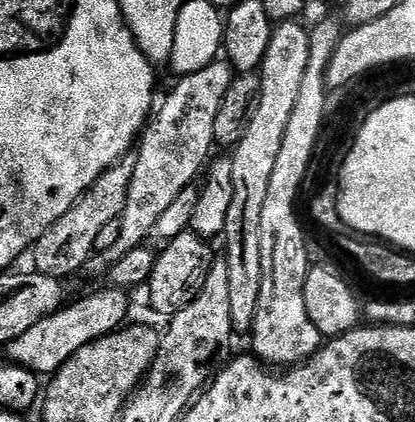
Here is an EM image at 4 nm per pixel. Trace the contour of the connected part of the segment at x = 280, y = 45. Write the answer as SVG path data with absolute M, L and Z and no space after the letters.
M284 20L275 27L272 42L268 42L268 54L260 69L260 106L244 138L232 150L232 206L228 209L228 222L224 233L226 253L224 259L228 266L228 303L232 314L232 326L235 333L249 333L254 327L256 306L260 306L260 282L264 282L264 254L260 250L260 218L264 218L264 202L268 199L268 185L272 182L272 170L276 166L276 157L280 154L280 145L284 143L284 130L288 130L288 121L292 118L292 109L300 94L300 85L304 83L304 74L308 70L308 46L310 28L298 20Z

